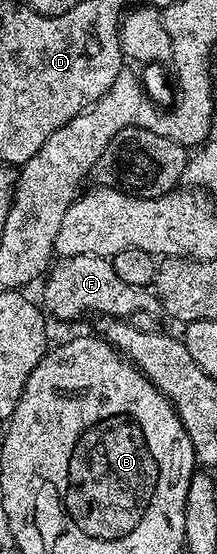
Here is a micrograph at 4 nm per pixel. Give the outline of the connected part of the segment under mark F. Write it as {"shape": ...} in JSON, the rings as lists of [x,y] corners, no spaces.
{"shape":[[[65,256],[57,259],[43,277],[44,300],[42,308],[49,317],[76,320],[87,312],[101,312],[104,318],[127,318],[135,311],[161,311],[160,301],[148,288],[129,286],[114,274],[111,259],[103,256]]]}

